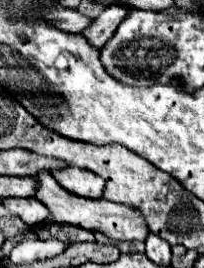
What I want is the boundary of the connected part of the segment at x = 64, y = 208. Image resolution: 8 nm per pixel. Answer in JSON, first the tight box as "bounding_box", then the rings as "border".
{"bounding_box":[36,171,150,241],"border":[[[42,171],[42,175],[38,175],[38,181],[40,181],[40,187],[38,187],[36,199],[46,203],[46,207],[50,209],[52,221],[56,223],[68,223],[68,225],[76,225],[88,231],[100,231],[110,239],[122,239],[122,241],[134,241],[134,239],[144,241],[150,233],[142,213],[128,205],[112,203],[106,199],[78,199],[76,195],[62,191],[62,187],[58,187],[56,179],[48,171]]]}

